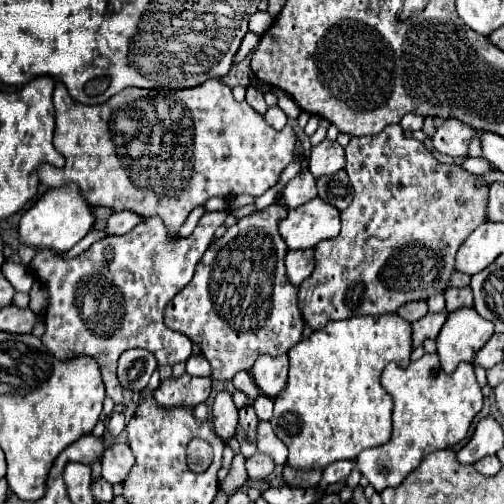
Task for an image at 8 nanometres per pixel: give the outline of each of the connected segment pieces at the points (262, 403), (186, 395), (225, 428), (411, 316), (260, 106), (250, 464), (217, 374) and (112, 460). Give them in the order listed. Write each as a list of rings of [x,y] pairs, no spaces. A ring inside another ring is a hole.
[[[259,393],[253,399],[253,409],[255,409],[255,413],[257,413],[259,419],[269,421],[271,419],[271,413],[273,413],[273,399],[267,397],[267,395],[263,395],[263,393]]]
[[[183,375],[179,379],[161,381],[155,391],[155,401],[159,407],[195,407],[203,403],[211,393],[211,377],[191,377]]]
[[[219,391],[215,395],[213,401],[213,409],[211,409],[211,423],[215,433],[227,441],[233,433],[235,433],[235,425],[237,425],[237,407],[231,399],[229,391]]]
[[[413,301],[413,303],[407,303],[407,305],[403,305],[403,307],[399,307],[399,311],[397,311],[405,321],[409,321],[409,323],[413,323],[413,321],[417,321],[417,319],[421,319],[423,315],[427,315],[427,301]]]
[[[247,87],[247,103],[259,111],[259,113],[265,113],[267,111],[267,105],[265,105],[265,99],[263,99],[263,93],[255,87]]]
[[[257,453],[253,457],[247,459],[245,463],[247,467],[247,473],[249,473],[249,479],[265,479],[269,473],[273,473],[273,461],[269,455],[263,455],[263,453]]]
[[[273,203],[269,205],[267,209],[263,211],[255,211],[243,219],[239,219],[233,227],[227,229],[227,233],[221,237],[221,239],[215,239],[211,243],[211,247],[207,249],[207,253],[203,255],[203,261],[199,261],[197,269],[195,269],[195,275],[191,279],[191,283],[181,289],[177,295],[175,295],[175,301],[171,301],[165,309],[165,321],[167,321],[167,327],[175,329],[175,331],[181,331],[185,333],[193,343],[199,343],[201,345],[201,351],[203,351],[203,357],[209,361],[211,365],[211,377],[213,379],[221,379],[221,381],[227,381],[227,379],[233,379],[235,373],[239,371],[249,371],[253,367],[253,363],[257,361],[257,357],[261,355],[271,355],[271,357],[277,357],[277,355],[283,355],[287,353],[293,345],[297,345],[301,341],[301,333],[303,333],[303,319],[301,319],[301,313],[299,313],[299,307],[297,307],[297,287],[293,287],[287,277],[285,277],[285,265],[283,265],[283,257],[287,255],[287,245],[285,241],[281,239],[279,231],[277,231],[277,223],[287,215],[287,209],[281,205],[281,203]]]
[[[115,443],[111,447],[105,449],[103,453],[103,459],[101,459],[101,475],[105,481],[109,481],[111,485],[113,483],[123,483],[127,473],[131,471],[135,463],[135,457],[129,449],[129,445],[121,445],[121,443]]]

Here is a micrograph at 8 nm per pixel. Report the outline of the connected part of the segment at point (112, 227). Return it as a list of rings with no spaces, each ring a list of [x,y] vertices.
[[[121,211],[121,213],[113,213],[109,219],[107,219],[107,225],[105,225],[105,231],[107,235],[125,235],[129,229],[133,229],[139,221],[139,217],[131,211]]]

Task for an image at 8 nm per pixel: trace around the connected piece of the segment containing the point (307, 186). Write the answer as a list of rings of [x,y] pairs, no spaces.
[[[303,169],[301,173],[297,173],[289,183],[287,187],[283,189],[283,201],[289,209],[295,209],[311,199],[317,197],[317,189],[315,189],[315,177]]]

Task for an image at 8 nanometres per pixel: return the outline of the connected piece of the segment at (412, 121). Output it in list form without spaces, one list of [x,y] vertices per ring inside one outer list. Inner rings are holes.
[[[409,113],[409,115],[405,115],[405,117],[401,119],[401,127],[403,127],[407,133],[419,131],[419,129],[423,127],[423,119],[425,119],[425,117],[421,117],[421,115],[417,115],[417,113]]]

